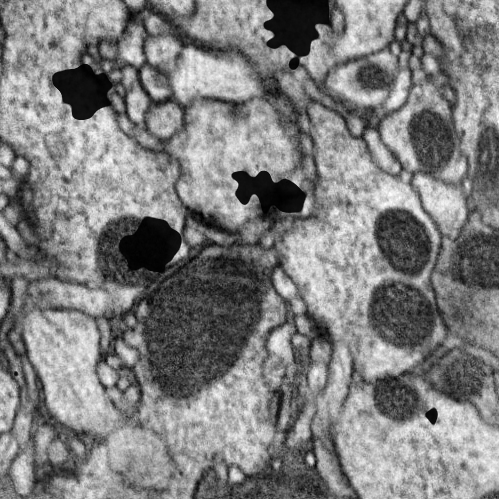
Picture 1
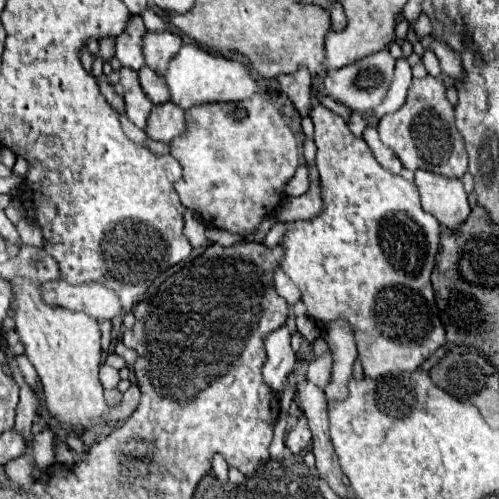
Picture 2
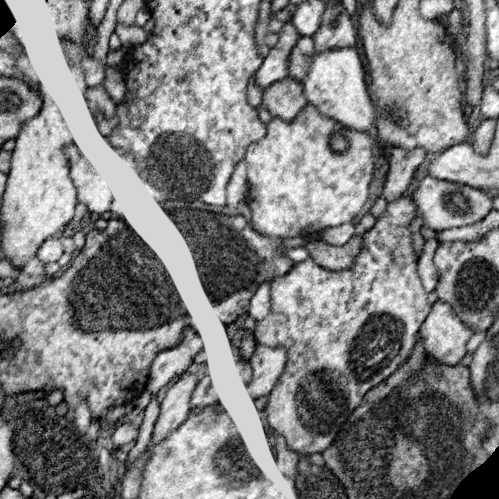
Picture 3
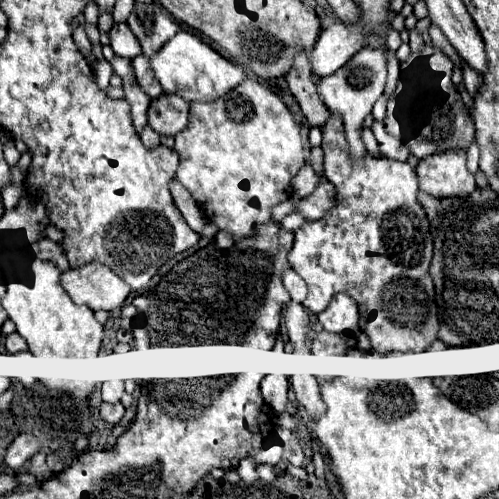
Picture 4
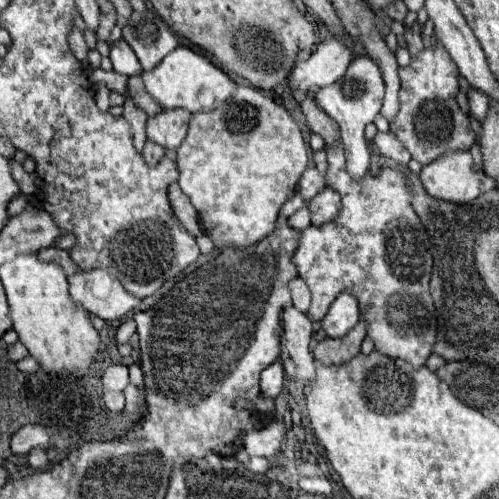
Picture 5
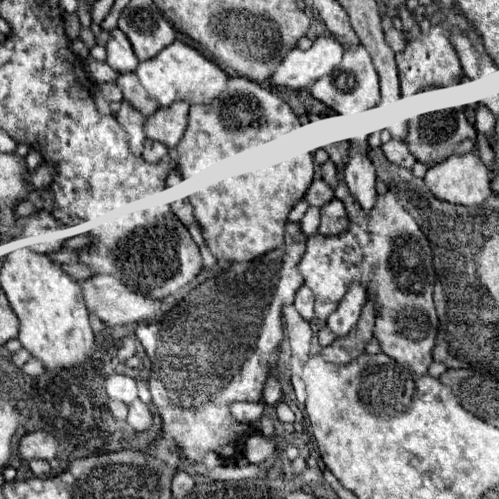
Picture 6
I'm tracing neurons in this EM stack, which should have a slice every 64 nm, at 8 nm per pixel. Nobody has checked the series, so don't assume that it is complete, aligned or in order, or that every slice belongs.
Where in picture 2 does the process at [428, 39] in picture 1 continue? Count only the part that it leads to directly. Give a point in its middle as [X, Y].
[451, 63]

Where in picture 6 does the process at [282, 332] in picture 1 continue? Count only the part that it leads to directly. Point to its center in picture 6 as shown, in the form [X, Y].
[273, 393]

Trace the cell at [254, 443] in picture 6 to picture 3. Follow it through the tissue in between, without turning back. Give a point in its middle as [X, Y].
[115, 414]

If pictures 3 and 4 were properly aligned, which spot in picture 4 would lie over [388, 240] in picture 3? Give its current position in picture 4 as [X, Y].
[340, 153]

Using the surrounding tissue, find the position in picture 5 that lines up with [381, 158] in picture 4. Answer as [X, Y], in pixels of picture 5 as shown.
[381, 164]

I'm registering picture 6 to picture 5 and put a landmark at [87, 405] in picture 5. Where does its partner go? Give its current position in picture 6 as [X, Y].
[89, 412]

